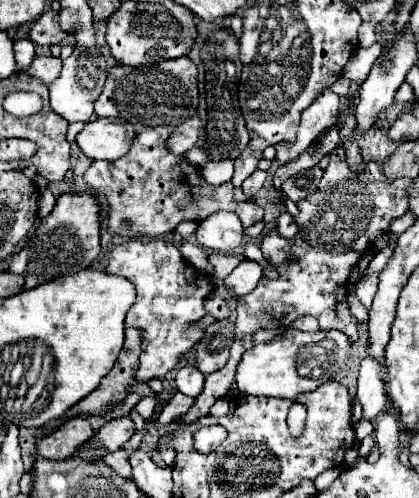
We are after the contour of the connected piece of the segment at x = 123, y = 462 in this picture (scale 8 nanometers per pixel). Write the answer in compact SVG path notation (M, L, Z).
M119 449L119 451L115 451L115 453L105 455L103 463L105 463L105 465L109 465L109 467L111 467L117 475L121 475L123 479L133 481L133 475L131 475L131 465L129 465L129 455L127 455L123 449Z

